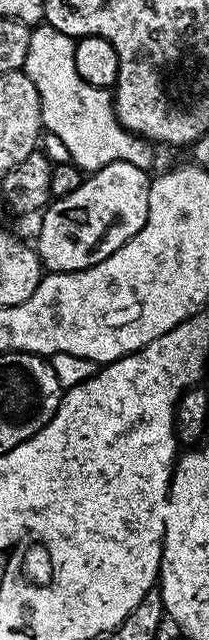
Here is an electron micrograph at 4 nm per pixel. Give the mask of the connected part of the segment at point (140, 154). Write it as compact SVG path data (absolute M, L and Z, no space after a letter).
M45 23L31 28L24 72L36 83L45 132L63 141L64 147L68 147L70 161L79 169L93 171L108 167L108 163L123 161L132 163L132 167L153 170L155 146L118 122L111 90L97 89L80 79L80 71L76 71L75 38Z

